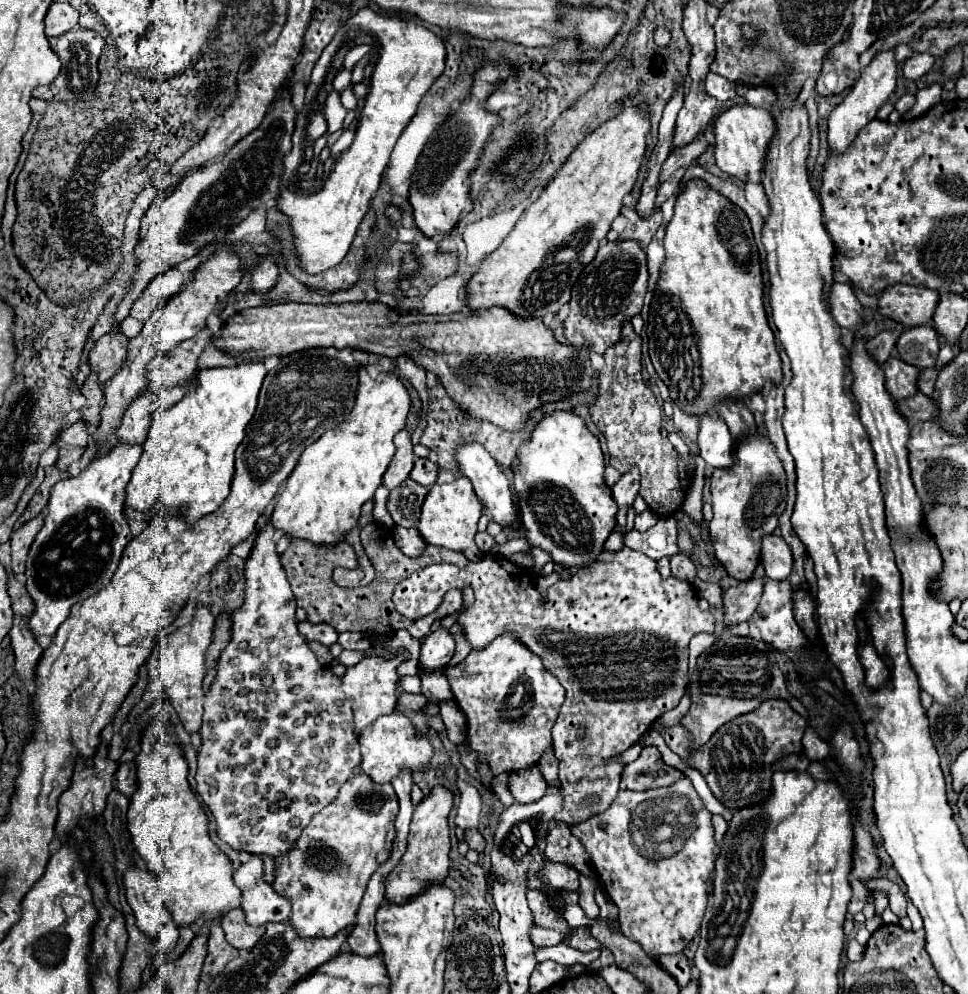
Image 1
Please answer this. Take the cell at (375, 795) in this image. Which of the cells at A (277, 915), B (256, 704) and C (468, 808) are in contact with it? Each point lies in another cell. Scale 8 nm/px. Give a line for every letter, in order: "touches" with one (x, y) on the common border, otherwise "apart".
A: touches (286, 898)
B: touches (316, 813)
C: apart

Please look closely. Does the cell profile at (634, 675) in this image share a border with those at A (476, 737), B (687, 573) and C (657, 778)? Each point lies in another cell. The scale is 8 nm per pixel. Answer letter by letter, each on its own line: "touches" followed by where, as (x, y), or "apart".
A: touches (544, 668)
B: touches (681, 579)
C: touches (620, 777)

